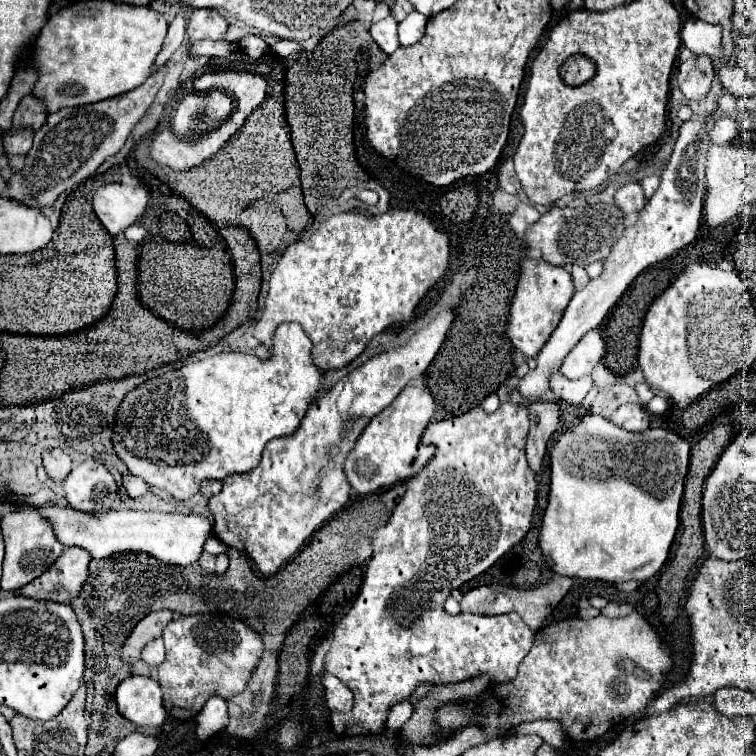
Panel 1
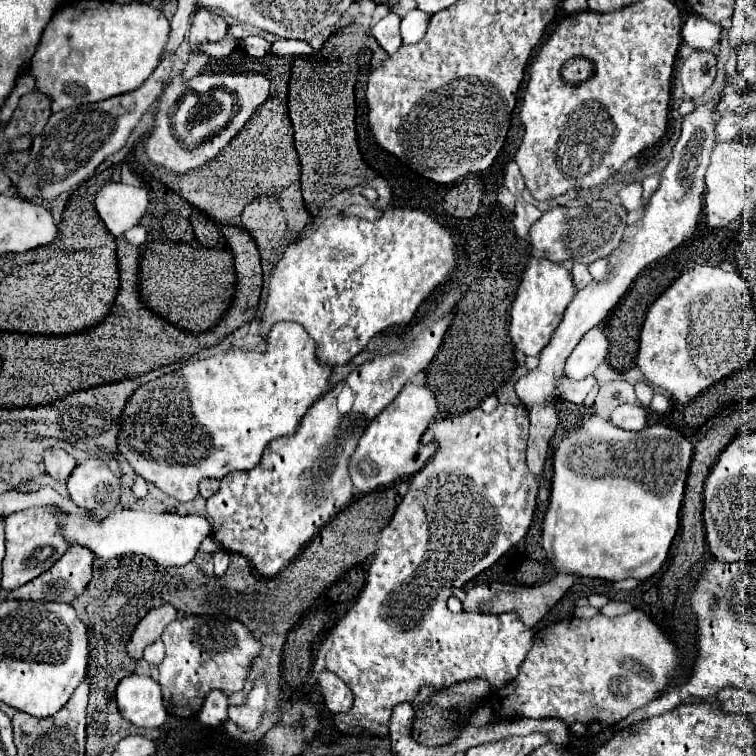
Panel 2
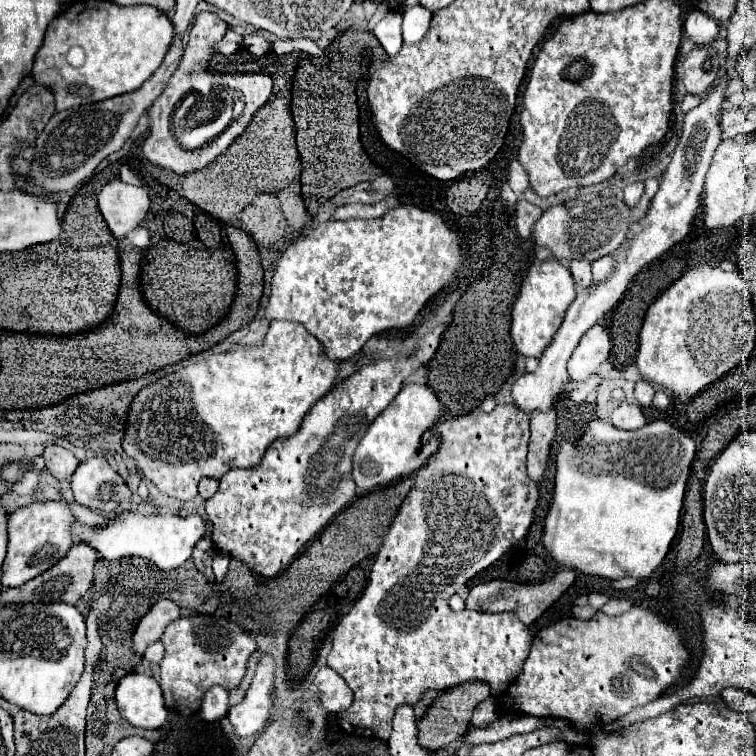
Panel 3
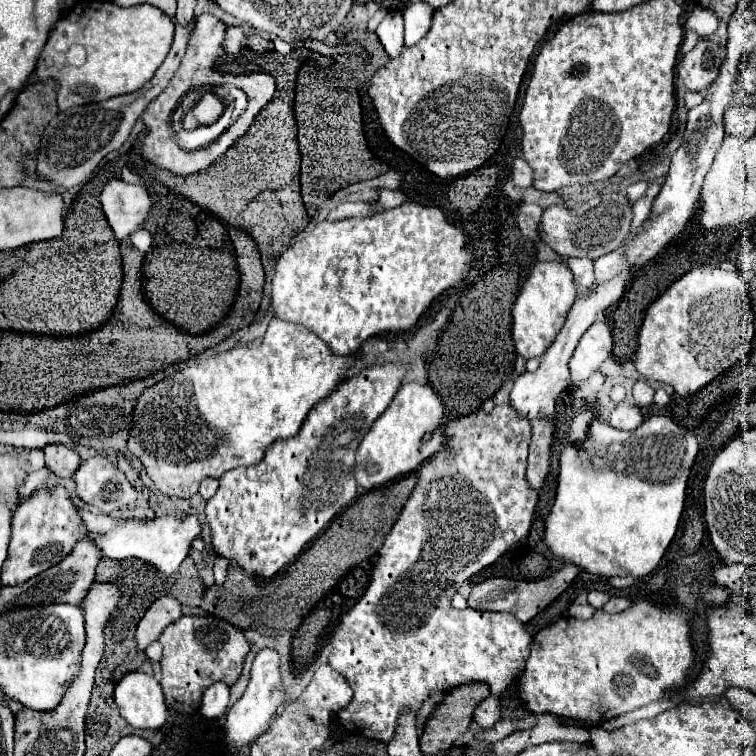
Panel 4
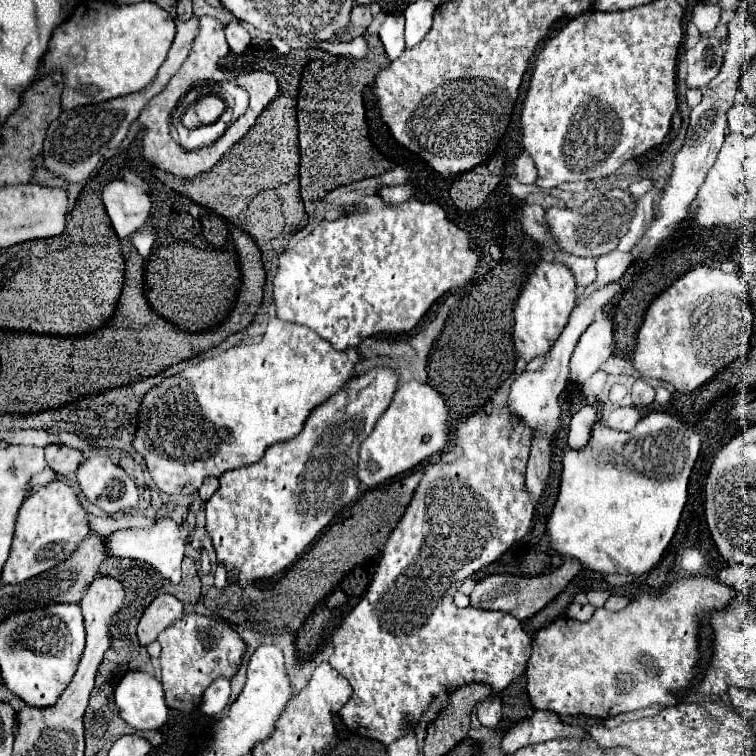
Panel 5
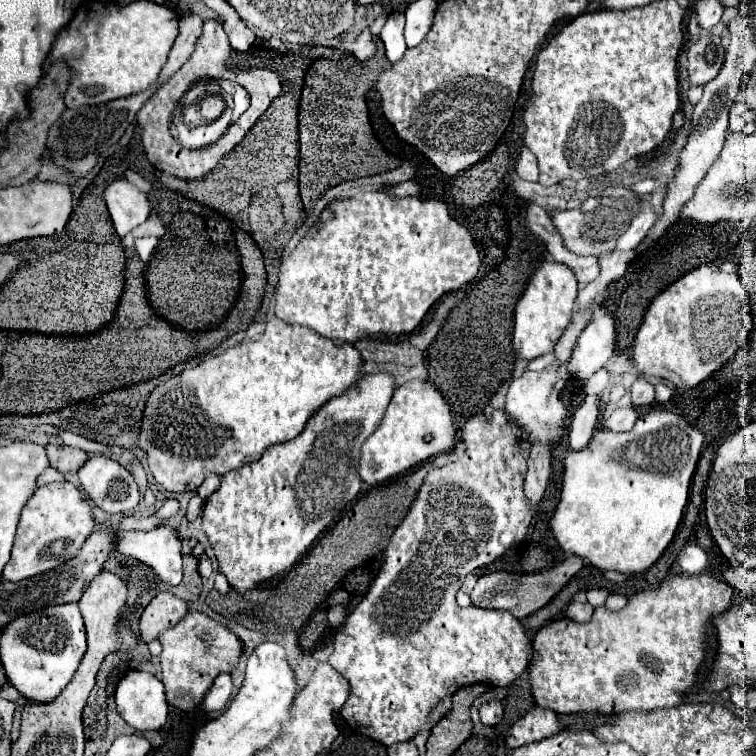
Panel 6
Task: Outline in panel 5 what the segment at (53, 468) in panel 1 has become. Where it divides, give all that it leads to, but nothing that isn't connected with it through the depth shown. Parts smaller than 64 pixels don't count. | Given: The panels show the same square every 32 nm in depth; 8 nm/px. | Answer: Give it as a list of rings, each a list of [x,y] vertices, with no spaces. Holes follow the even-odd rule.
[[[50,444],[46,446],[46,460],[52,470],[66,476],[78,470],[78,466],[84,462],[84,454],[80,450],[74,450],[62,444]]]

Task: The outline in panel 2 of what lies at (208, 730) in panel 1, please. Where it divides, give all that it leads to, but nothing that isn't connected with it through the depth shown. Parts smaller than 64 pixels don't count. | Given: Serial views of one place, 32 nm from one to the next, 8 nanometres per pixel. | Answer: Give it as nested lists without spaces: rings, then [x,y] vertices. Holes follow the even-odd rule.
[[[212,690],[204,698],[204,704],[198,712],[198,720],[202,722],[204,728],[216,728],[228,718],[226,710],[228,710],[228,696],[222,690]]]

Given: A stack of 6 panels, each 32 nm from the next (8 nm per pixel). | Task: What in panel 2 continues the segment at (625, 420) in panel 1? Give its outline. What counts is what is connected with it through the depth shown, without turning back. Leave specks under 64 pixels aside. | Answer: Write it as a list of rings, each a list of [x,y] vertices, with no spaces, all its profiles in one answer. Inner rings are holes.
[[[622,404],[612,412],[610,420],[622,430],[640,430],[646,426],[646,412],[638,404]]]

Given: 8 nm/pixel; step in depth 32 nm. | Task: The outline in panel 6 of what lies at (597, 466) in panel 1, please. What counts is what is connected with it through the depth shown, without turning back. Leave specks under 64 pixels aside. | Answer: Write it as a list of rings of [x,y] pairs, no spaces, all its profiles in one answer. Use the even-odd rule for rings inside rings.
[[[652,410],[638,418],[630,432],[614,434],[608,430],[596,430],[590,444],[584,450],[570,452],[566,456],[566,472],[562,484],[560,504],[550,520],[552,536],[564,552],[572,552],[600,570],[618,570],[622,574],[642,572],[650,568],[664,548],[674,538],[674,532],[682,520],[688,488],[700,450],[704,446],[704,434],[690,426],[686,418],[668,410]]]

